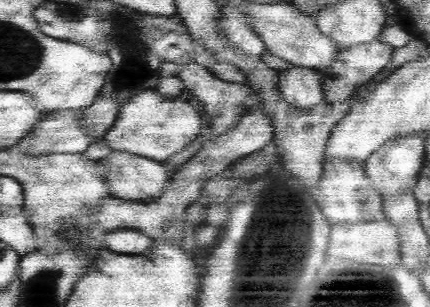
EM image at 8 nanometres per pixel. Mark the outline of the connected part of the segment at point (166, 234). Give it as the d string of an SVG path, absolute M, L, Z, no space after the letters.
M247 110L235 128L231 128L225 136L221 134L221 136L209 140L203 146L203 150L199 150L189 162L179 166L175 178L171 180L171 186L167 188L169 192L173 192L177 196L169 196L165 192L167 198L159 198L157 202L151 202L151 204L149 202L127 202L127 200L111 198L91 218L91 224L95 226L95 230L107 230L107 232L137 230L137 232L143 232L145 236L153 238L153 240L169 240L169 238L183 236L183 228L185 228L185 220L187 220L185 218L187 208L191 206L191 202L197 202L195 198L201 196L203 188L207 186L207 180L217 176L219 172L223 172L223 168L229 168L237 158L241 160L243 156L249 156L251 152L263 150L271 140L273 140L273 124L271 124L269 116L265 116L263 110Z

